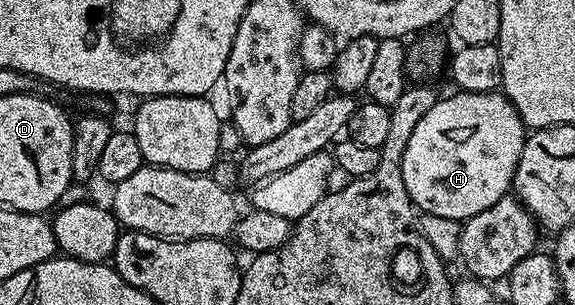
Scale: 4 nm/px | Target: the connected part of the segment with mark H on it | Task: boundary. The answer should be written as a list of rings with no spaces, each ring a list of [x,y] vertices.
[[[453,91],[453,96],[437,99],[434,106],[418,121],[410,142],[406,142],[406,154],[402,154],[400,169],[402,182],[410,194],[413,205],[421,213],[429,212],[442,218],[469,220],[474,214],[482,214],[494,202],[509,195],[512,179],[522,154],[526,129],[518,110],[508,101],[503,91],[461,92]]]

